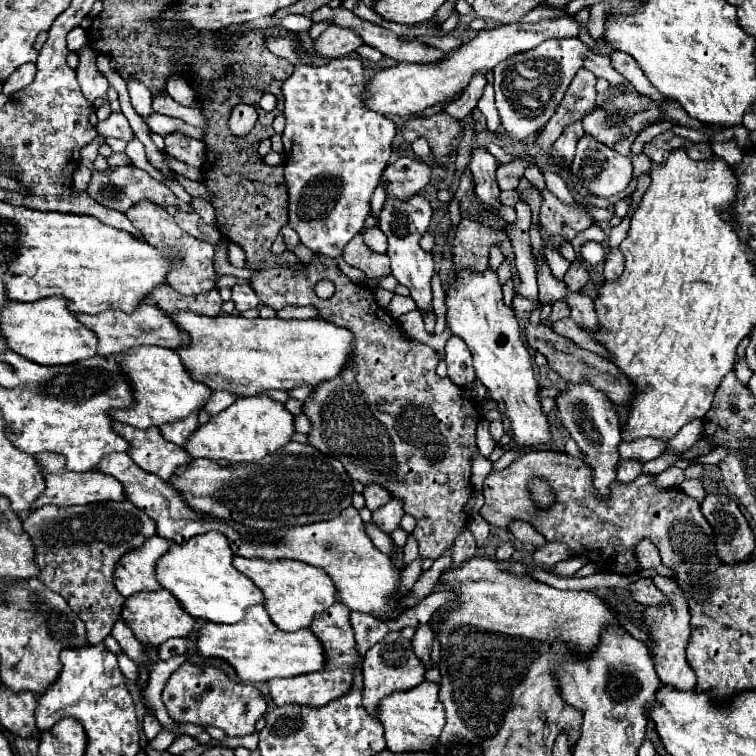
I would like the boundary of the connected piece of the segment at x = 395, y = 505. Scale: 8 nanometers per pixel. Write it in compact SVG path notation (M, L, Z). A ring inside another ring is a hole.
M392 498L390 502L386 502L384 506L380 506L378 510L372 512L372 522L384 530L386 534L390 534L394 528L400 526L400 520L404 516L402 510L402 500L400 498Z

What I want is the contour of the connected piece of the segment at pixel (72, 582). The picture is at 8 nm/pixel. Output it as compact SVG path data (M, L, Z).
M96 502L86 506L42 506L22 522L34 544L34 562L40 568L38 580L66 598L68 606L86 624L90 644L100 644L120 618L124 596L114 588L114 562L144 540L156 536L156 524L132 502Z

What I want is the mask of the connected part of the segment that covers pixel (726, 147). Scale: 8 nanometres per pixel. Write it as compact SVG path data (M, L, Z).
M734 140L729 142L713 142L712 150L716 156L724 159L731 166L738 165L743 157L742 150Z

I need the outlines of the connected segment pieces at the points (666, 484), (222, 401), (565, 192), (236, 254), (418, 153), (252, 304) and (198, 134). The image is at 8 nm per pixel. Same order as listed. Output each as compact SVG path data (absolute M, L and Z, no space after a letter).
M668 468L668 470L664 470L664 472L660 472L660 474L654 476L654 486L658 490L668 490L668 488L680 486L682 480L684 480L684 470L680 470L680 468Z
M212 392L212 394L210 394L210 400L208 400L206 406L204 406L204 410L206 410L210 416L214 416L216 412L222 412L222 410L228 408L230 404L234 404L236 398L238 398L238 396L230 394L230 392Z
M544 170L544 180L546 180L546 188L558 196L562 202L568 202L568 204L574 204L574 198L570 194L570 190L566 188L566 182L560 178L560 174L552 172L552 170Z
M228 242L228 252L230 252L230 262L236 266L236 268L244 268L246 264L246 258L244 258L244 250L240 250L240 246L234 246L232 242Z
M418 138L418 140L412 144L412 152L414 152L416 158L426 160L426 158L430 156L430 146L428 146L428 142L426 142L424 138Z
M238 284L232 288L232 302L236 304L236 312L244 312L248 308L258 308L258 298L256 292L248 284Z
M152 112L152 114L148 114L148 116L142 116L142 118L144 118L144 122L148 124L148 128L150 128L152 132L160 134L160 136L166 136L166 134L170 134L170 132L174 132L174 130L180 130L180 132L184 132L186 136L192 136L192 138L196 138L196 140L202 140L202 138L204 138L202 128L194 128L194 126L190 126L190 124L178 120L178 118L162 116L162 114L156 114L156 112Z

